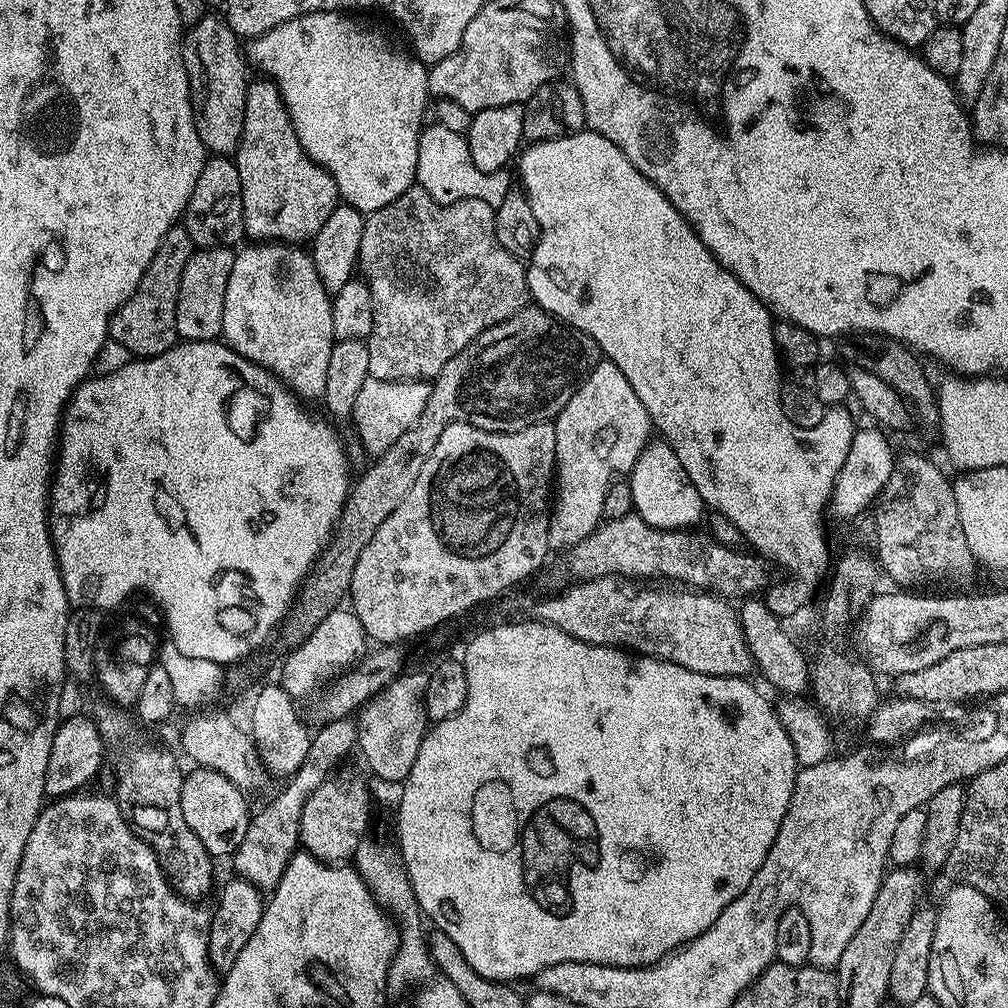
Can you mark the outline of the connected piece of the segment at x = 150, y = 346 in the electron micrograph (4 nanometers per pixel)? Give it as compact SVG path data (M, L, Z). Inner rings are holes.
M173 226L162 238L134 294L130 294L128 301L112 315L111 339L122 342L122 346L126 346L126 350L130 350L133 357L157 356L178 343L176 335L178 286L182 282L182 270L186 270L186 262L190 262L193 251L194 245L188 231L183 226Z

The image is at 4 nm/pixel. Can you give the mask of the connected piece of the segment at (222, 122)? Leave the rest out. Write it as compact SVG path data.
M205 14L197 24L191 25L183 33L182 51L198 138L209 153L231 157L240 147L240 139L244 129L244 115L246 114L246 94L250 83L250 77L248 77L249 65L246 63L246 56L242 51L241 37L236 36L234 30L230 30L228 23L220 19L219 16Z

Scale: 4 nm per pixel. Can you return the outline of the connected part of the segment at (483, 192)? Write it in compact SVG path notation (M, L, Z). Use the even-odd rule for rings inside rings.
M432 122L420 133L418 142L418 166L416 167L416 184L434 198L439 204L453 204L459 200L478 198L491 208L502 206L502 198L513 191L514 184L507 171L483 172L474 164L464 136L446 130L446 126Z

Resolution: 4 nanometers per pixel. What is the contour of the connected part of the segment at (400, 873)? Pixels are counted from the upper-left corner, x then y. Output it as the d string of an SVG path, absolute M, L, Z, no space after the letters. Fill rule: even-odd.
M366 838L358 846L354 857L354 867L364 885L370 890L372 897L376 899L377 906L394 920L396 916L398 939L396 941L396 958L392 962L392 972L396 974L400 972L400 980L404 984L412 984L415 980L426 979L424 981L427 981L433 975L432 960L428 957L427 946L424 945L424 928L420 925L420 920L422 921L420 904L416 900L412 884L408 880L407 871L397 863L394 856L393 860L386 849L371 844L371 839Z

